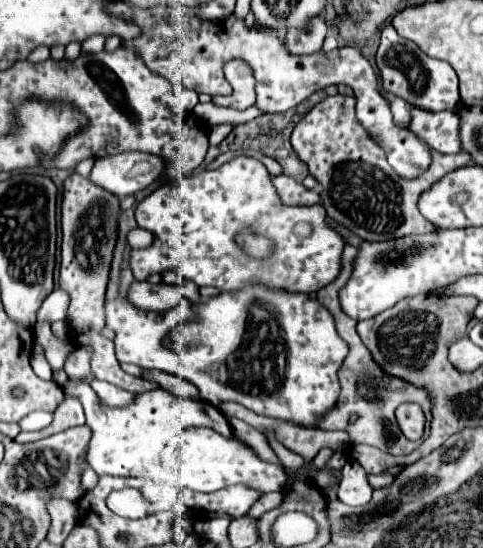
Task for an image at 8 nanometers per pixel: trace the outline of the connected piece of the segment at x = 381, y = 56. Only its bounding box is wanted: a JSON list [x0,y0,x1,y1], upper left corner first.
[375,25,461,111]

